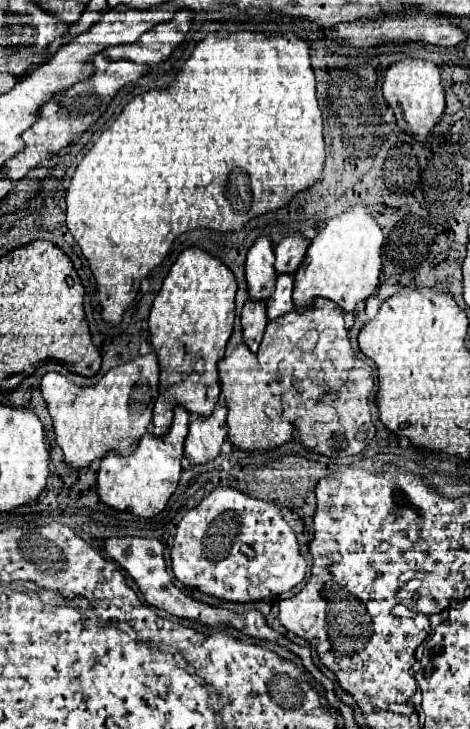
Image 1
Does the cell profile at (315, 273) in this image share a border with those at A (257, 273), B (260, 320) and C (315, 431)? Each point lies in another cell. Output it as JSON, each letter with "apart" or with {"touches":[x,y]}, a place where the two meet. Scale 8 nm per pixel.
{"A":"apart","B":"apart","C":{"touches":[321,296]}}

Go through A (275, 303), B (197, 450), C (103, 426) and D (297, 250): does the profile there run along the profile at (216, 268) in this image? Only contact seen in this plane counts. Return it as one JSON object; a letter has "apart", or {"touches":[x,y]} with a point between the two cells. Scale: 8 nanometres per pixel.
{"A":"apart","B":{"touches":[206,415]},"C":{"touches":[158,384]},"D":"apart"}

